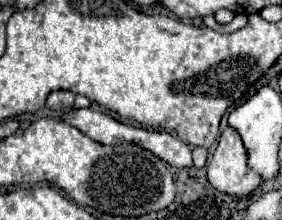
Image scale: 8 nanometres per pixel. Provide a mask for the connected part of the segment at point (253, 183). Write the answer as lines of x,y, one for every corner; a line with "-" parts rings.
227,126
221,132
217,150
207,162
209,182
231,196
249,196
259,184
261,176
247,166
247,150
235,128

